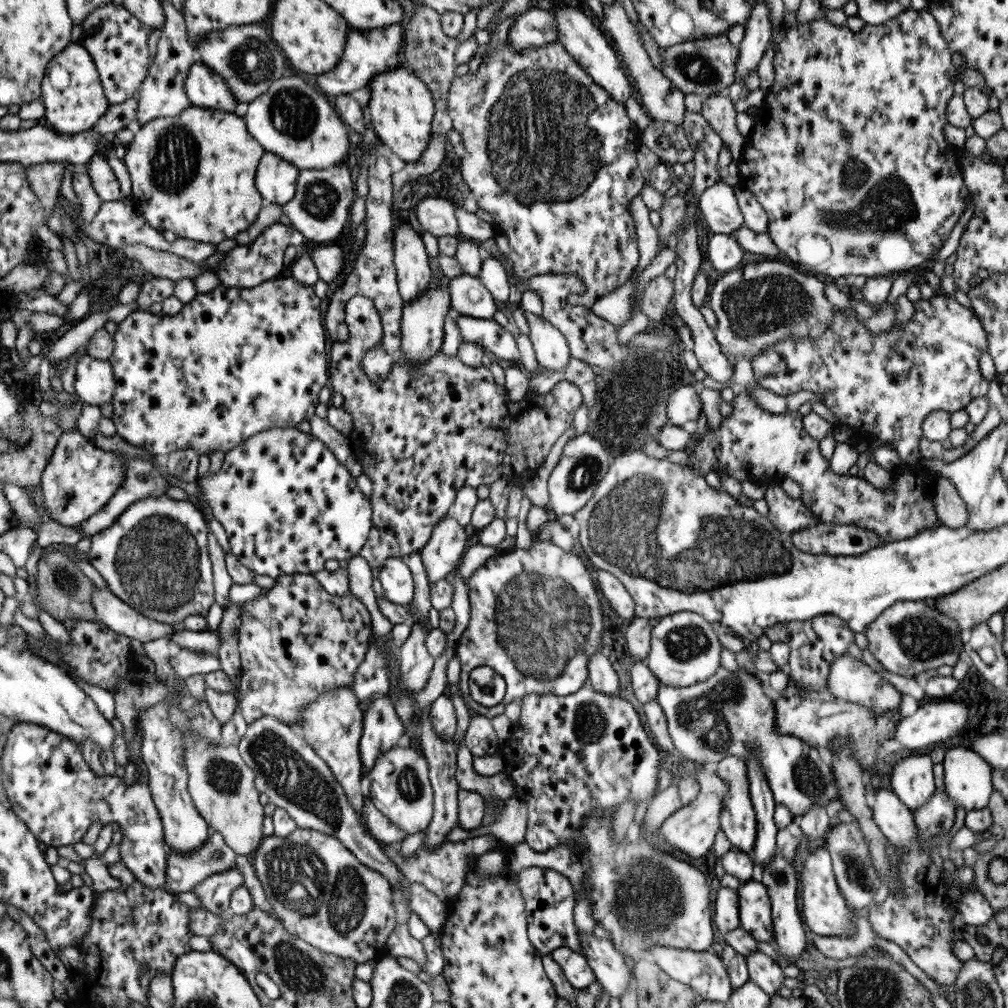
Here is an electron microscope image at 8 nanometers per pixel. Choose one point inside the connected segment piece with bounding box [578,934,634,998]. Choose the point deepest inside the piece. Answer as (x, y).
(607, 965)

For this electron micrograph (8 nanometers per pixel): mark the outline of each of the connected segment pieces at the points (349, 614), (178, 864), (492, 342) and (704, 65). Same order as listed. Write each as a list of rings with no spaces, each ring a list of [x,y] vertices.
[[[298,574],[298,575],[281,575],[278,576],[275,579],[274,584],[271,586],[270,589],[266,589],[265,595],[259,595],[259,597],[256,597],[255,599],[251,599],[249,601],[245,601],[241,607],[240,610],[240,623],[239,626],[236,628],[236,645],[238,650],[238,657],[240,658],[240,677],[239,677],[239,684],[238,684],[238,692],[240,694],[239,698],[239,706],[240,706],[240,713],[243,717],[243,720],[246,722],[246,724],[249,724],[252,720],[258,719],[260,716],[265,715],[271,715],[274,716],[278,721],[281,721],[281,724],[286,724],[287,726],[295,726],[298,728],[298,722],[300,721],[300,716],[298,714],[300,713],[300,710],[309,703],[312,703],[313,701],[317,700],[317,696],[319,694],[325,694],[325,692],[333,692],[333,690],[337,690],[337,687],[349,687],[349,690],[353,692],[353,688],[350,688],[350,684],[352,681],[352,674],[355,672],[355,669],[361,662],[363,662],[364,654],[366,653],[366,650],[368,649],[368,638],[371,634],[371,628],[372,624],[370,623],[370,614],[368,613],[368,610],[361,604],[351,593],[347,592],[342,596],[332,596],[331,594],[328,594],[320,585],[317,583],[317,580],[313,577],[313,575],[306,575],[306,574]]]
[[[218,832],[207,837],[202,848],[192,852],[176,852],[168,846],[166,848],[168,854],[162,888],[171,894],[192,892],[192,888],[207,876],[233,868],[237,856]]]
[[[456,314],[455,324],[462,342],[472,342],[494,354],[497,358],[509,360],[514,365],[520,356],[516,341],[508,328],[497,324],[492,318],[482,319]]]
[[[724,34],[704,36],[663,48],[661,74],[683,94],[695,93],[705,98],[717,95],[735,81],[738,45],[731,44]]]

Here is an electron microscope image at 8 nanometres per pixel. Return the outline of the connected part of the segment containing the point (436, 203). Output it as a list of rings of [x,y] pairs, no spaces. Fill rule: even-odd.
[[[425,198],[415,208],[415,218],[419,220],[419,227],[423,232],[429,232],[435,237],[454,236],[460,238],[457,222],[453,216],[453,206],[441,198]]]

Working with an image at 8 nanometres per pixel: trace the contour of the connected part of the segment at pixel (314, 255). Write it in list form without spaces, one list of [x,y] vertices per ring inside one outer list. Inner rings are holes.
[[[326,243],[311,250],[307,248],[305,250],[315,265],[319,280],[328,284],[345,270],[346,258],[343,257],[345,250],[343,244]]]

